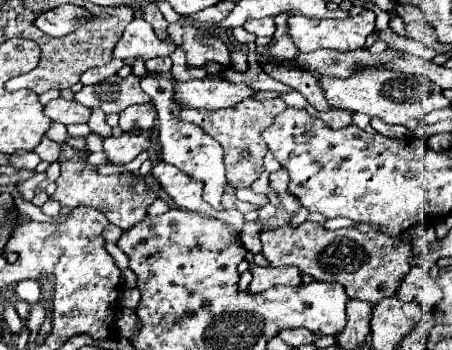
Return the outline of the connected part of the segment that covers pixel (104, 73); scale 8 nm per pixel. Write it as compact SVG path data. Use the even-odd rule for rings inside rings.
M111 60L111 62L105 64L105 66L91 68L91 70L87 70L87 72L81 76L81 84L85 84L85 86L89 86L89 84L97 84L97 82L101 82L101 80L105 80L105 78L117 74L121 66L123 66L121 60Z

